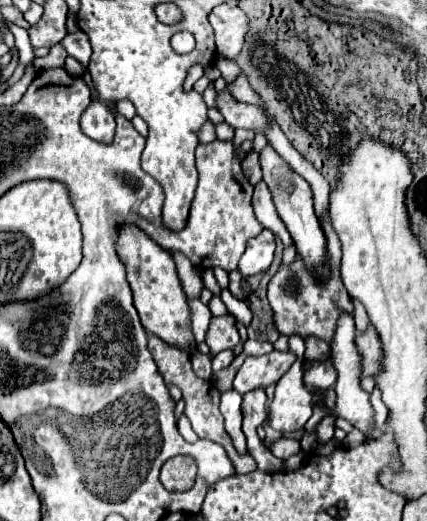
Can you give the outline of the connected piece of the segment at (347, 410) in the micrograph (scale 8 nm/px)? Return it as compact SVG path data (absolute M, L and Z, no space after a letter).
M341 316L341 320L337 322L337 332L333 336L333 344L331 344L331 358L333 358L333 366L339 372L337 384L335 384L335 392L337 392L337 406L335 406L335 416L341 416L345 420L349 420L355 428L359 428L365 436L367 430L373 426L373 406L369 402L369 394L359 386L359 362L361 356L357 352L357 344L355 344L355 322L353 316Z

